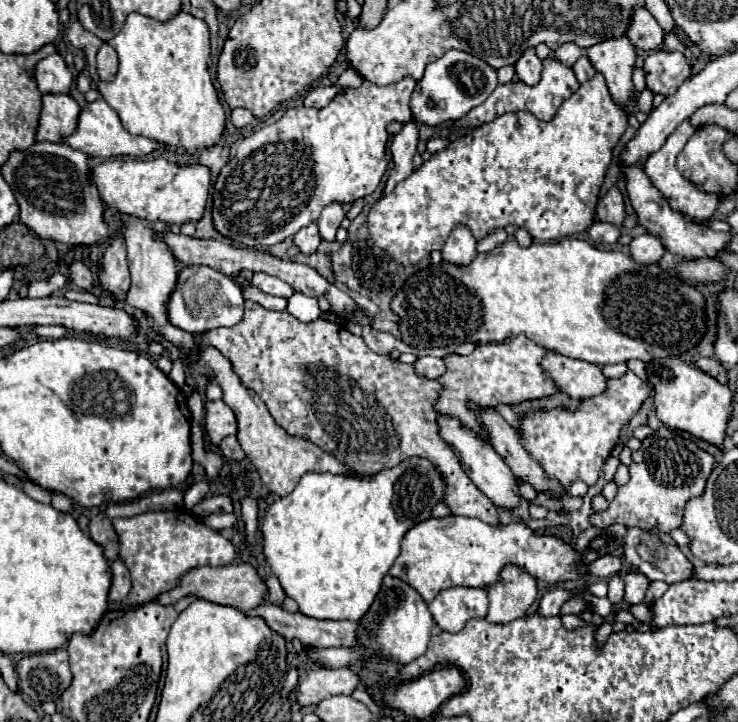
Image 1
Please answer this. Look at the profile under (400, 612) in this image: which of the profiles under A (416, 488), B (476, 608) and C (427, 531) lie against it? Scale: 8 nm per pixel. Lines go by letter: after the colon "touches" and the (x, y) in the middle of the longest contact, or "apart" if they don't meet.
A: touches (375, 597)
B: touches (430, 613)
C: touches (409, 585)

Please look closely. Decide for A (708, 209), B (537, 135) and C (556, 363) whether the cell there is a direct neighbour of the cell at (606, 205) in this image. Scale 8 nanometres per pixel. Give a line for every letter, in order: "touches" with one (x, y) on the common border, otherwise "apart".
A: apart
B: touches (595, 209)
C: apart

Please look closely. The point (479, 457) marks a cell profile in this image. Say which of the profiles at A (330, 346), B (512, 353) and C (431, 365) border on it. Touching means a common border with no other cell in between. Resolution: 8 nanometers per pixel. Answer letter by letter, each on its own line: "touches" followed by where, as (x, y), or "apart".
A: touches (463, 468)
B: touches (465, 427)
C: apart

